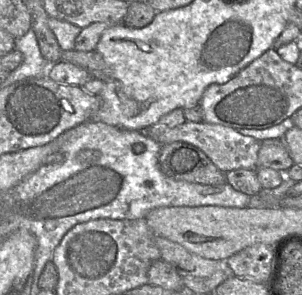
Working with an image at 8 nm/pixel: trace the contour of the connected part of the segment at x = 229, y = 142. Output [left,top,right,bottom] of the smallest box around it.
[157,120,260,173]

